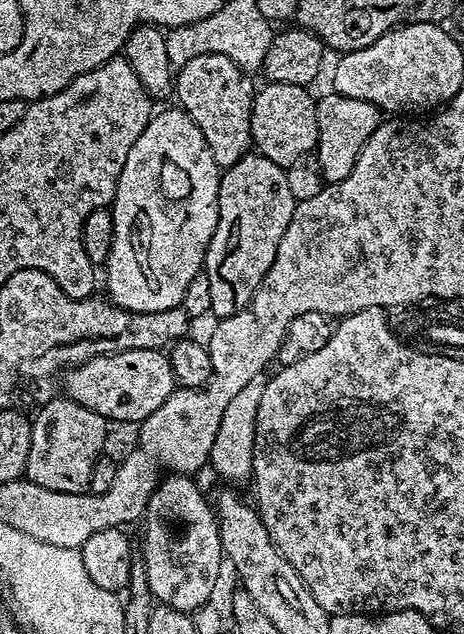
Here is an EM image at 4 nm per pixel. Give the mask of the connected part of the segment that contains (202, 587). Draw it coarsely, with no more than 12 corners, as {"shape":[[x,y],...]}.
{"shape":[[195,479],[158,482],[141,521],[162,607],[214,598],[223,552]]}

